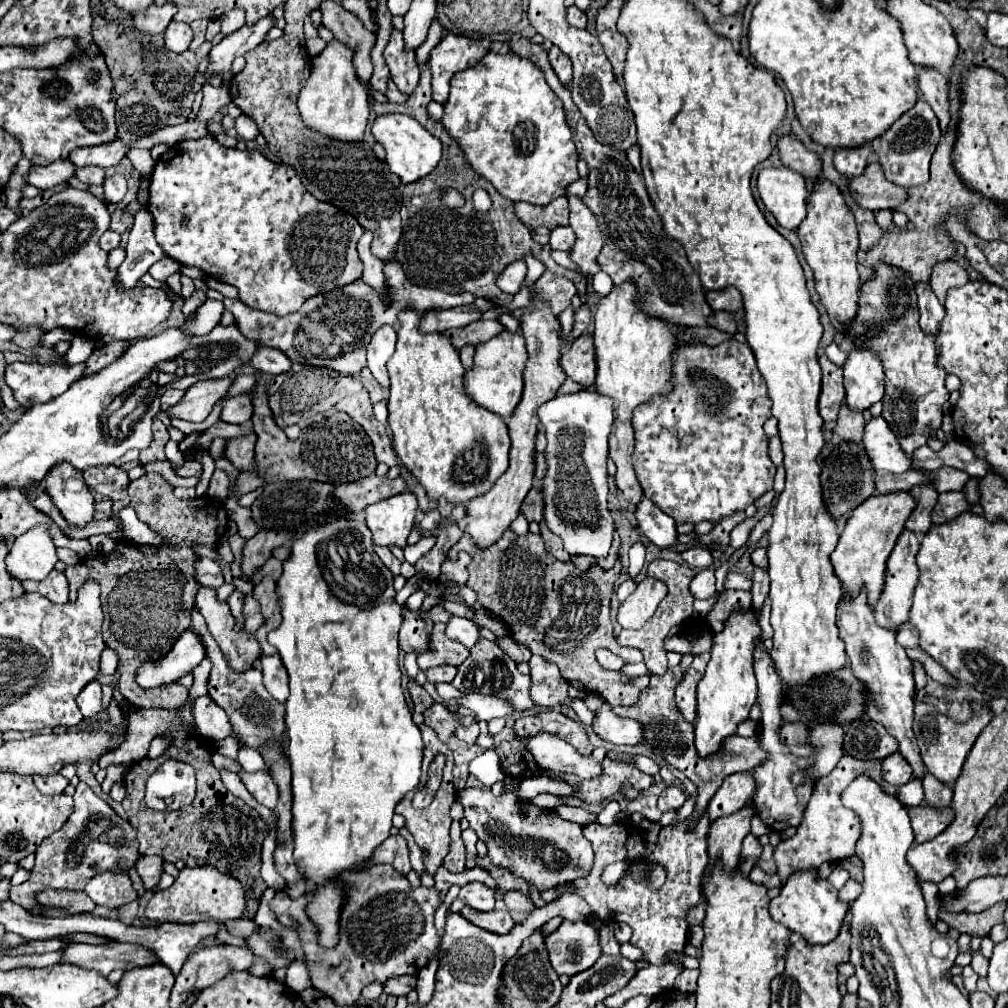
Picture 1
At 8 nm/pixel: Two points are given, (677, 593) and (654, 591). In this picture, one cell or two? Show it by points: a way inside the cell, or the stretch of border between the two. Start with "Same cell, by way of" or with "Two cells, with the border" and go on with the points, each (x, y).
Two cells, with the border (623, 630), (642, 629), (654, 616), (658, 605), (667, 595), (667, 587), (663, 581), (646, 576)

